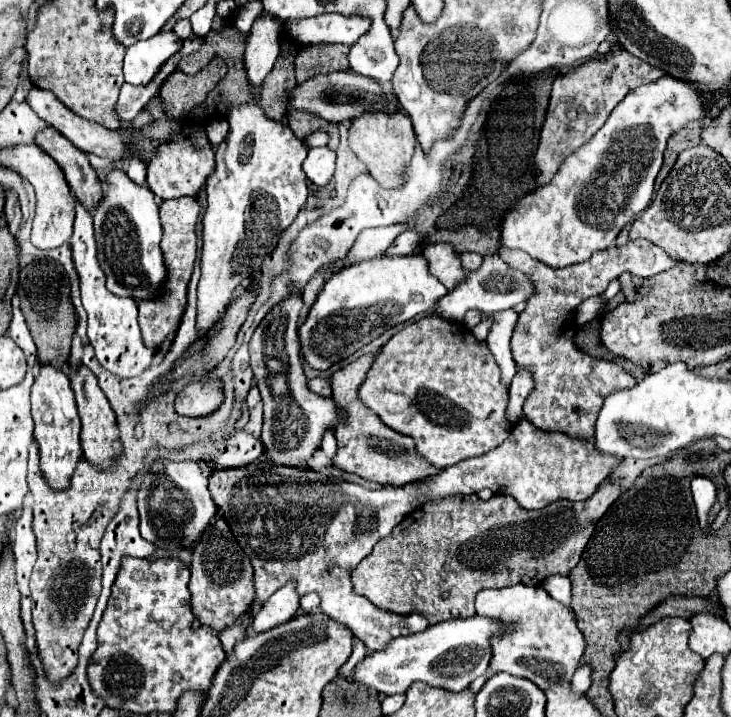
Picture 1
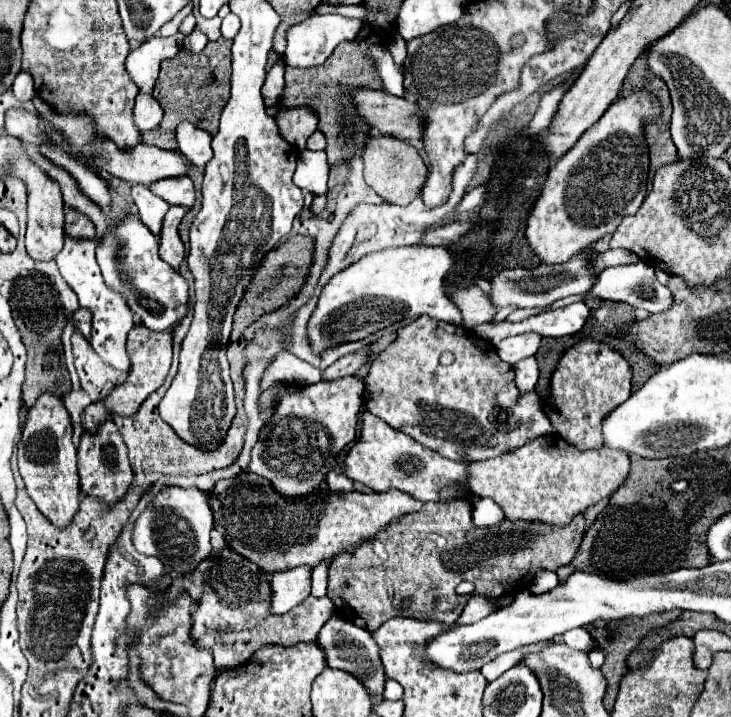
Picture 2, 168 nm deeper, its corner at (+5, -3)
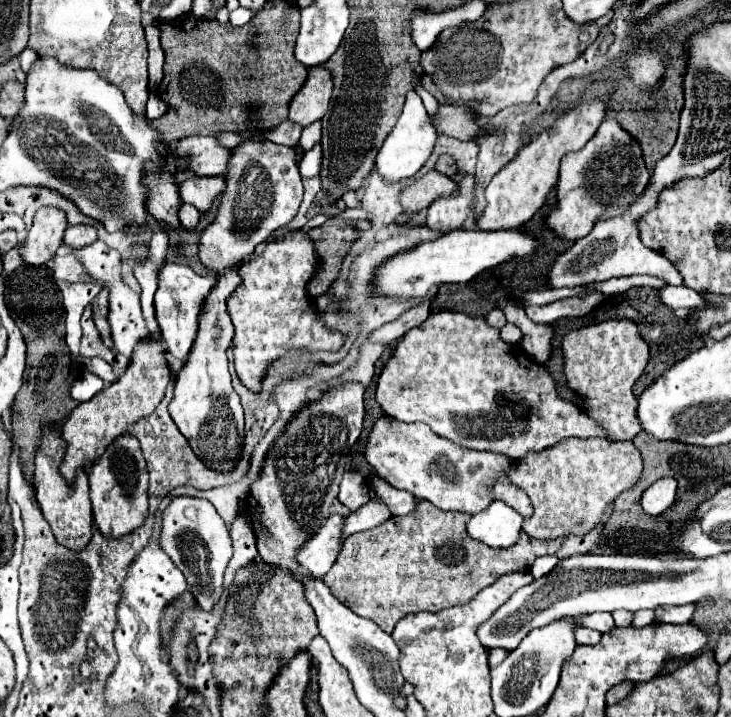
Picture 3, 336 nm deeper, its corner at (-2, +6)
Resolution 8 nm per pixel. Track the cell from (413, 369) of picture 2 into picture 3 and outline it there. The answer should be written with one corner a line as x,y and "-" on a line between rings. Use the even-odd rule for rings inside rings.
445,310
445,312
431,314
421,326
409,330
409,332
401,338
401,342
397,344
393,358
385,364
383,374
379,376
379,382
377,382
377,394
375,394
375,396
377,396
377,402
383,406
383,410
385,410
387,416
393,416
393,418
397,418
397,420
401,420
401,422
425,422
425,424
431,426
431,430
433,430
435,434
439,434
439,436
443,436
443,438
447,438
447,440
451,440
451,442
455,442
455,444
459,444
459,446
473,448
473,450
489,450
489,452
505,454
505,456
509,456
511,460
521,460
521,458
525,458
525,454
529,454
529,452
541,452
541,450
553,446
555,442
563,442
565,438
571,438
571,436
575,436
575,438
593,438
593,436
599,436
599,438
603,436
603,438
607,438
605,428
601,428
593,418
587,418
587,414
585,414
581,408
577,408
575,404
565,402
565,400
559,398
555,380
553,380
553,376
549,374
549,370
547,370
543,364
533,362
519,346
505,344
505,342
499,338
499,330
493,328
493,326
489,326
489,324
485,322
485,318
471,318
471,316
459,314
459,312
447,312
447,310

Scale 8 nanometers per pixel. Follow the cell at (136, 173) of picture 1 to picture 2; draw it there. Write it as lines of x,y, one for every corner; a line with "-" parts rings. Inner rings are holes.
132,185
132,199
138,207
140,219
150,227
150,231
154,235
158,235
160,233
160,223
162,223
170,205
166,205
166,201
152,195
150,189
142,187
142,185

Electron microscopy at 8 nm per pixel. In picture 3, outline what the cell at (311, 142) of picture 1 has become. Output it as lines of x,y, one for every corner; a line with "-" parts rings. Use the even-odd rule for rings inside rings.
313,122
307,128
303,128
301,140
299,140
299,144
303,146
303,150
311,150
319,142
321,142
321,122

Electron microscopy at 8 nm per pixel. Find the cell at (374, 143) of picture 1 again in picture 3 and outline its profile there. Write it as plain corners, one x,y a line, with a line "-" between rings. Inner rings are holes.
431,170
421,180
411,182
411,186
401,192
401,204
407,214
415,214
419,210
427,210
433,200
453,194
457,194
455,180
437,174
437,170

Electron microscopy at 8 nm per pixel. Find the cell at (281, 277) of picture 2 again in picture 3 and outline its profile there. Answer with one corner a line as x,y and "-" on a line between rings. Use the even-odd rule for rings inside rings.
331,218
331,220
333,226
317,226
309,230
309,236
315,240
317,254
321,258
319,272
309,282
307,288
313,298
329,290
333,280
339,276
343,258
347,256
351,242
357,240
357,230
351,220
343,220
343,218

